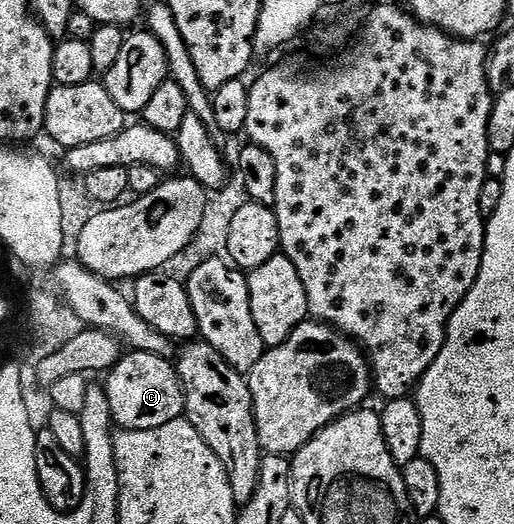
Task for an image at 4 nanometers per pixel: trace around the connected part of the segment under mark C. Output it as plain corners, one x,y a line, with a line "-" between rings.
130,351
123,354
105,376
104,386
110,418
124,431
160,429
160,425
168,425
168,421
183,418
186,410
186,395
182,392
175,364
152,353

